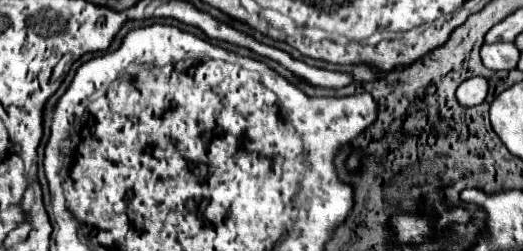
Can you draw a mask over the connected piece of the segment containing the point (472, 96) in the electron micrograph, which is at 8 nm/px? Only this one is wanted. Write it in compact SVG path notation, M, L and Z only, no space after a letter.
M483 77L467 79L457 87L457 101L461 107L473 107L477 103L483 103L485 95L487 95L487 79Z

